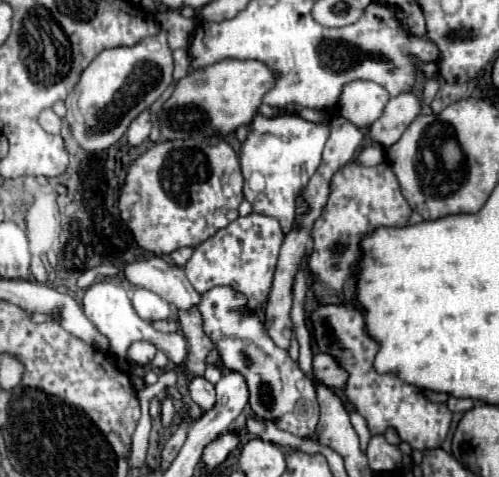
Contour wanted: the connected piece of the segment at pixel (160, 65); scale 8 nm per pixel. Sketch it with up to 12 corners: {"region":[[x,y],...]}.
{"region":[[165,33],[99,53],[65,99],[99,153],[173,81]]}

